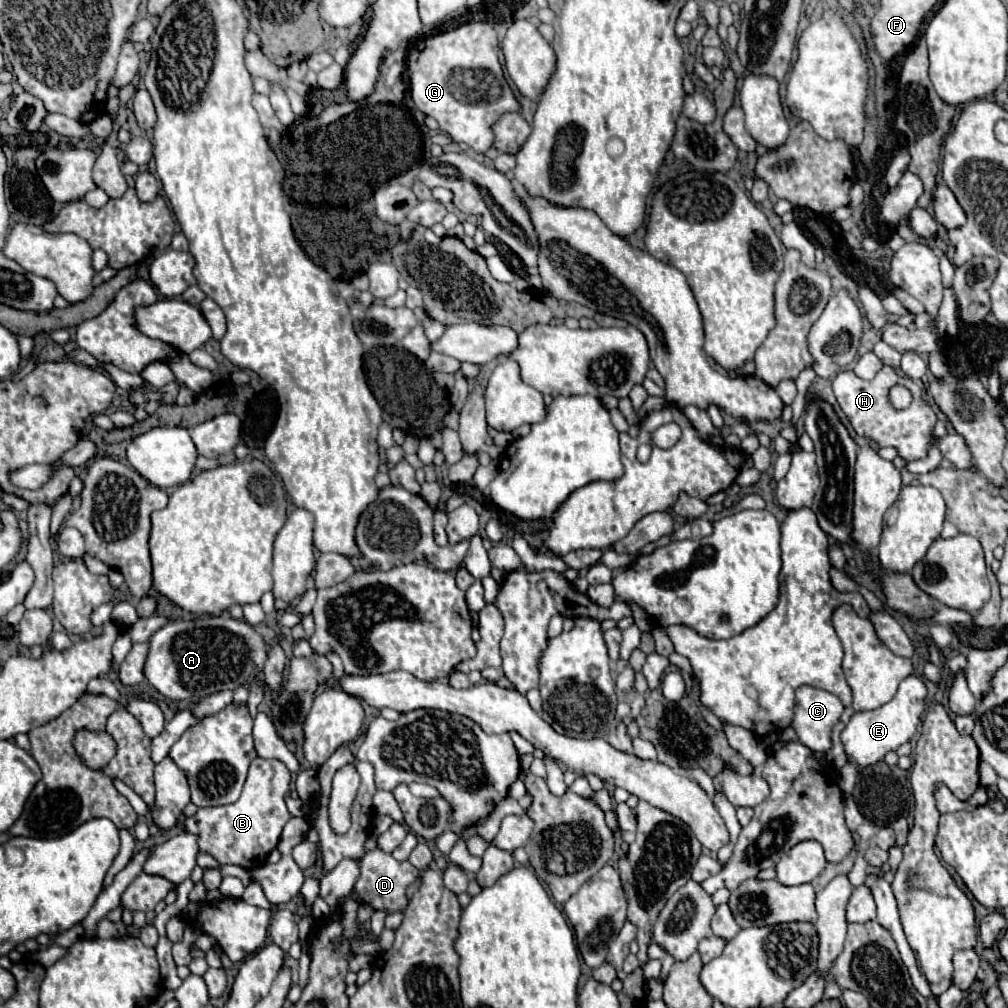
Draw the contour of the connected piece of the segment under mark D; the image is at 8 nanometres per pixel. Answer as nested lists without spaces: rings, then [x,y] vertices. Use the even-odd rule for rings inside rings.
[[[371,849],[359,861],[359,879],[353,887],[353,893],[357,895],[359,903],[371,905],[375,911],[385,911],[385,913],[403,911],[409,903],[405,891],[417,879],[417,875],[419,871],[409,861],[397,861],[381,849]]]

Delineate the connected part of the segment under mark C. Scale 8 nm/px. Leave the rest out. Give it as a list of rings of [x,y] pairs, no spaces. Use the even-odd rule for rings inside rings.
[[[803,685],[797,689],[795,719],[791,727],[797,731],[799,741],[813,753],[827,753],[831,749],[831,731],[839,723],[841,713],[843,703],[837,695]]]

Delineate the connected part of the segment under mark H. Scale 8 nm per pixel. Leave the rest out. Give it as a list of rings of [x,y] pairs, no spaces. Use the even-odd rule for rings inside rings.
[[[883,365],[879,369],[879,373],[875,375],[875,379],[871,379],[871,381],[859,379],[853,371],[839,373],[833,379],[833,391],[857,435],[875,441],[879,447],[895,447],[897,455],[903,457],[905,461],[915,461],[915,459],[927,457],[929,445],[931,445],[931,431],[937,421],[937,415],[935,415],[933,407],[923,399],[923,385],[915,383],[909,377],[895,373],[893,367]],[[893,385],[905,385],[913,393],[913,403],[903,411],[893,409],[887,401],[887,387],[893,387]]]

